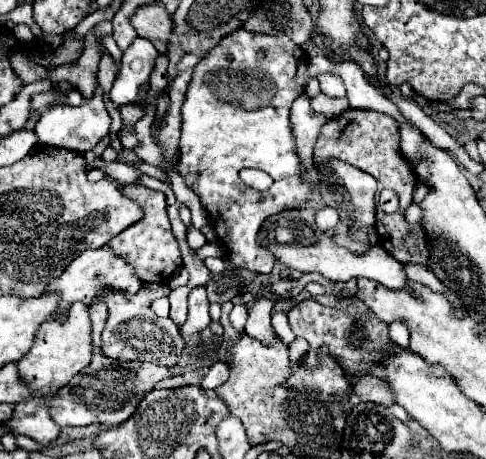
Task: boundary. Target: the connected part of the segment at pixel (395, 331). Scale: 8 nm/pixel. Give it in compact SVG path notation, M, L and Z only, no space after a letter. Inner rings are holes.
M394 320L394 322L390 322L389 325L389 335L398 346L402 346L404 350L408 350L410 348L410 336L408 336L408 328L406 328L406 324L402 322L402 320Z

